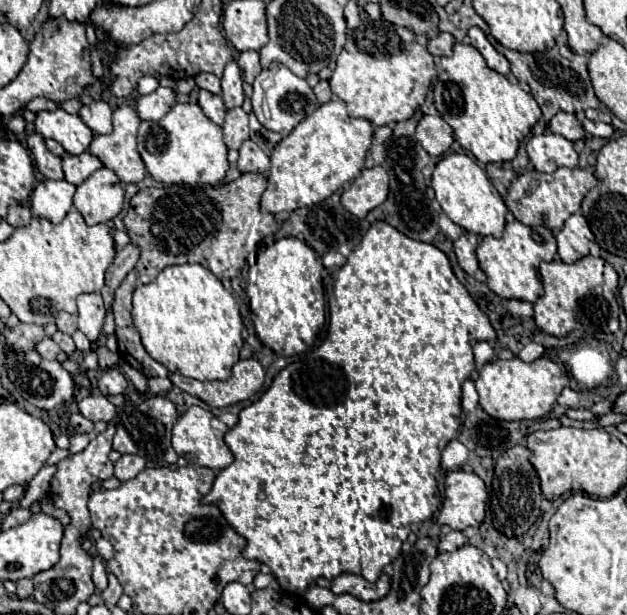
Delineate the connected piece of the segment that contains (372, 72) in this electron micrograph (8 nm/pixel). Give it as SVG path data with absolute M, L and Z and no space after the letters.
M386 20L364 22L348 38L336 70L330 78L332 92L346 102L352 118L364 118L374 126L396 124L412 118L412 114L424 104L432 78L438 76L436 62L428 54L426 46L418 42L418 36Z

